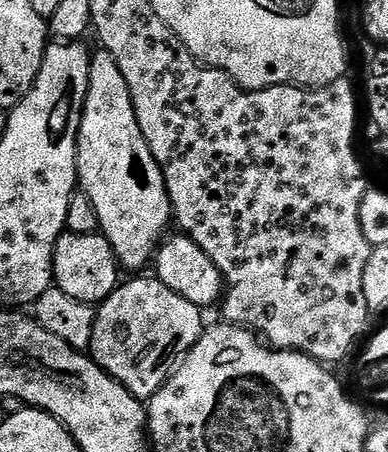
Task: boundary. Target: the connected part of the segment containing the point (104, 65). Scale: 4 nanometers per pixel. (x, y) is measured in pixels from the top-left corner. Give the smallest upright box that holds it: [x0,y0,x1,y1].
[77,51,173,271]

